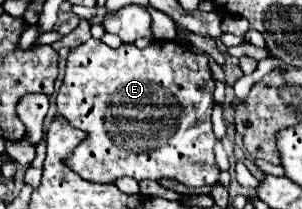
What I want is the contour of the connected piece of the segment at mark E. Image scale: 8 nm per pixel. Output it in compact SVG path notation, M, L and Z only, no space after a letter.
M90 38L78 48L72 48L66 62L64 82L56 100L58 114L88 134L68 158L68 166L72 166L76 174L90 182L116 182L122 176L130 176L138 182L144 178L174 178L188 188L218 182L220 168L214 160L214 144L218 140L210 122L214 80L208 58L202 52L188 50L172 40L154 40L148 48L138 50L134 44L110 48L102 40Z

